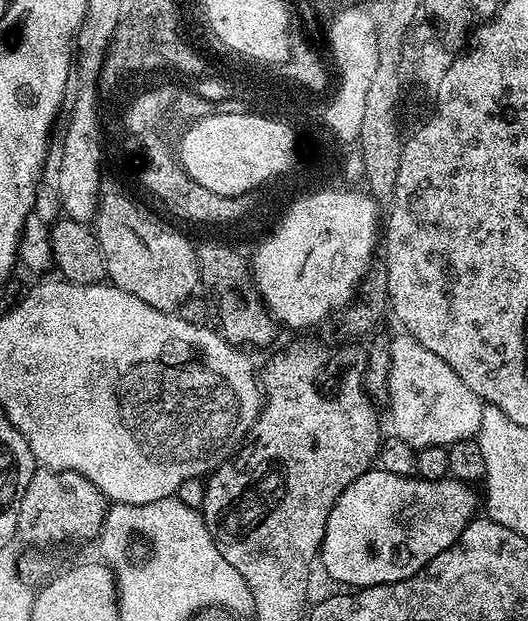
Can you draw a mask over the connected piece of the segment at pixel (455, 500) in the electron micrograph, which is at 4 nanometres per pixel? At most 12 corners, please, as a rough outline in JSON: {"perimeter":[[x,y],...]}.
{"perimeter":[[380,466],[337,498],[321,564],[401,582],[476,519],[459,478]]}

